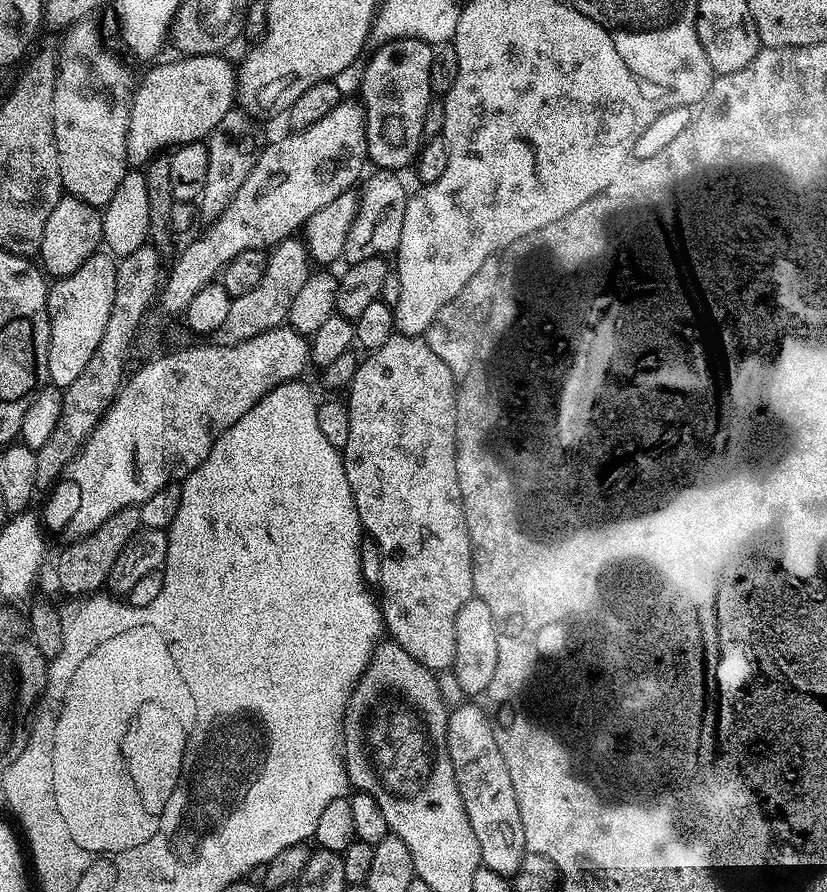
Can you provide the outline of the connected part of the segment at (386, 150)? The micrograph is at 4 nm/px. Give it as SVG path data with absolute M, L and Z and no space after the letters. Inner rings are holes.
M406 37L379 45L374 52L376 53L369 58L368 65L366 63L363 65L358 89L358 96L364 110L368 160L376 163L375 167L380 170L401 170L400 168L406 167L407 164L409 167L415 161L426 139L424 123L428 120L428 107L434 99L430 86L432 45L418 38Z

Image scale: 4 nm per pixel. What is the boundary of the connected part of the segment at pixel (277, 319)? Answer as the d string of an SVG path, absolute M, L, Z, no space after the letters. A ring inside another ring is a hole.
M289 238L268 252L266 274L262 274L262 282L249 290L247 294L233 296L230 314L226 314L226 322L214 334L214 342L218 346L234 346L238 342L246 342L246 338L258 338L258 334L266 334L266 330L279 328L288 319L290 302L294 302L294 294L302 290L302 282L310 275L310 257L307 249L299 239Z

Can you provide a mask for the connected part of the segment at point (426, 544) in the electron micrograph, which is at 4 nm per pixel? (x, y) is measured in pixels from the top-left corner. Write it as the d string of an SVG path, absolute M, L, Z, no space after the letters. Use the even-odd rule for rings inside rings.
M394 334L390 338L390 342L386 342L386 346L378 346L371 349L367 353L368 356L359 361L356 365L356 373L352 379L352 383L346 389L346 403L348 405L348 413L350 414L350 438L346 438L346 446L342 449L344 457L344 469L346 470L346 478L350 482L350 490L354 494L354 502L358 506L358 518L360 519L360 527L365 533L372 535L372 540L376 543L376 548L380 551L380 592L378 588L378 603L382 609L382 624L390 635L391 643L397 644L410 656L414 658L423 668L429 670L437 670L436 668L451 669L452 662L456 657L456 616L462 610L462 606L468 600L473 599L472 590L472 543L468 537L466 530L466 522L464 521L464 511L462 510L462 502L460 501L460 491L458 490L458 478L456 477L456 390L458 387L457 377L453 376L450 366L446 366L446 362L442 362L442 358L438 358L438 354L434 354L434 350L430 350L427 339L424 336L402 336Z

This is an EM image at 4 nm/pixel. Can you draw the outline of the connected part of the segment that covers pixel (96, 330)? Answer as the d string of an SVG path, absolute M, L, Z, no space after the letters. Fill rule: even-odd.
M108 254L86 258L74 274L59 277L48 290L48 321L50 346L48 347L47 379L55 387L66 389L94 354L106 322L110 319L110 306L114 306L114 282L117 261Z

